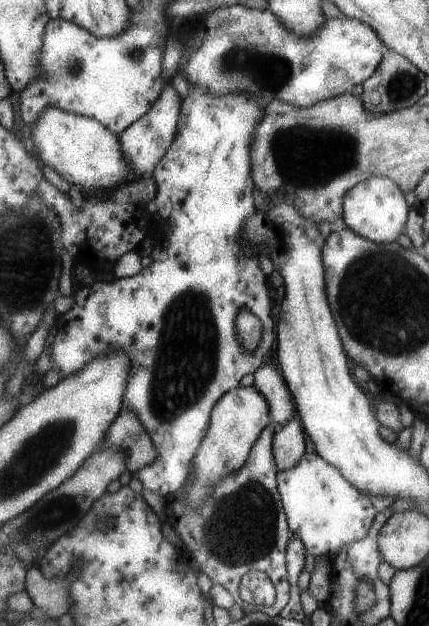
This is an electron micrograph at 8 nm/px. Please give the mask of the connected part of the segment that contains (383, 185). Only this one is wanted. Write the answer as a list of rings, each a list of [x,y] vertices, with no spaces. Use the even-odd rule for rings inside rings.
[[[376,177],[360,183],[352,192],[349,192],[345,202],[345,223],[349,228],[363,237],[380,244],[397,242],[410,222],[412,205],[403,188],[390,177]]]

